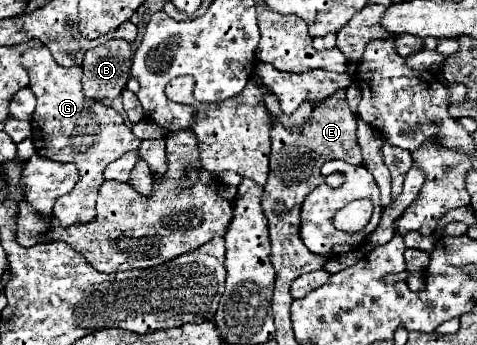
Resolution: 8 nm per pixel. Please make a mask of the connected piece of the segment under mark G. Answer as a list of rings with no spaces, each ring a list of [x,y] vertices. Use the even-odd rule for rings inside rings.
[[[47,46],[25,50],[21,54],[21,66],[27,70],[31,80],[29,88],[37,98],[37,108],[31,118],[33,144],[37,154],[55,162],[73,162],[79,170],[77,186],[71,190],[71,194],[65,194],[55,202],[53,214],[61,226],[89,222],[95,218],[95,200],[103,182],[105,166],[127,152],[137,154],[141,140],[125,126],[121,114],[115,108],[83,94],[81,66],[59,66]]]

